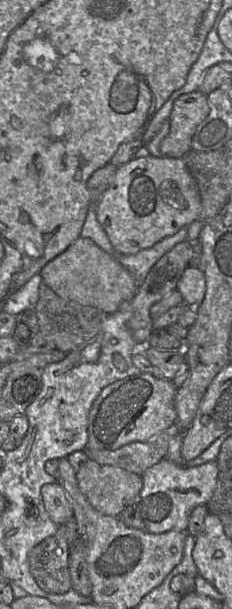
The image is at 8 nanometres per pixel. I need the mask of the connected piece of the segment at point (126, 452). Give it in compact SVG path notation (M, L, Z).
M174 424L147 441L132 442L117 450L85 449L85 452L90 460L101 465L111 465L142 475L166 457L170 440L180 432L179 426Z

